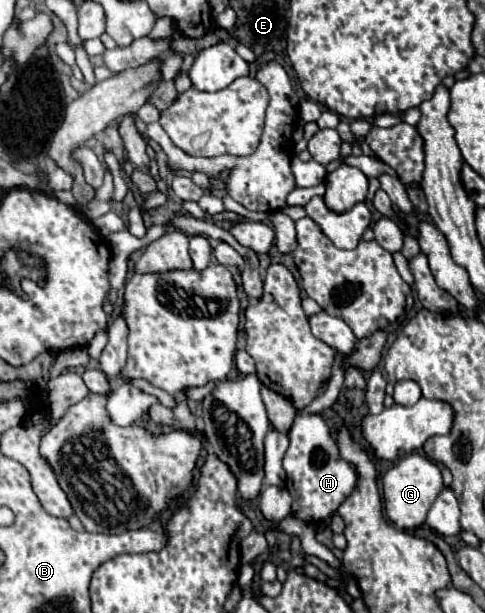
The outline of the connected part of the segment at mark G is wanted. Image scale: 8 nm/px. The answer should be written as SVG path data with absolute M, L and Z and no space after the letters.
M414 452L408 456L402 456L382 478L382 490L384 490L384 510L386 516L402 530L418 528L428 514L428 508L444 488L440 468L426 456Z

